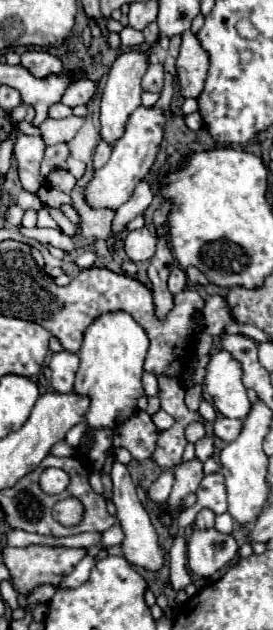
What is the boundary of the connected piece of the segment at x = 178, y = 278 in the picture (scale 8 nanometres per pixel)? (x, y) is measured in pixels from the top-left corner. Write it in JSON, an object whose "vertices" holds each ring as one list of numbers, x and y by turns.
{"vertices":[[180,267,172,269,172,273,170,273,170,277,168,277,168,289,170,289,170,293,176,295,176,293,180,293,184,287,186,287,186,273,184,273]]}

